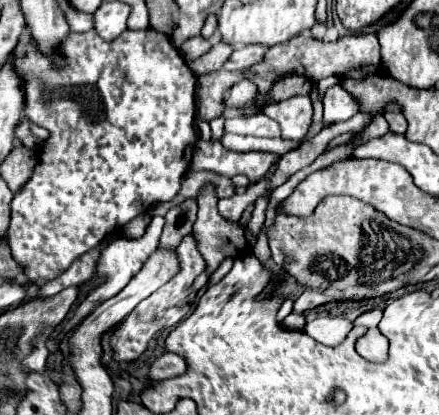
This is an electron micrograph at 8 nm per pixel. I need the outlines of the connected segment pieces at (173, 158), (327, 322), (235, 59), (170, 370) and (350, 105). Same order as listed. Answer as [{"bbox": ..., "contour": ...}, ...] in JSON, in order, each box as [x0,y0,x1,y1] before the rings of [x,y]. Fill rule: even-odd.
[{"bbox":[9,24,199,284],"contour":[[[25,24],[25,34],[21,34],[21,38],[19,38],[19,42],[17,42],[17,46],[13,48],[11,54],[21,54],[21,62],[17,62],[17,66],[21,66],[21,70],[25,70],[25,74],[29,74],[29,82],[25,82],[25,116],[31,122],[35,122],[37,126],[49,130],[49,138],[43,142],[41,150],[39,150],[39,162],[33,170],[33,176],[13,196],[11,226],[9,226],[9,248],[11,248],[13,258],[23,268],[23,274],[27,276],[27,280],[39,284],[39,282],[55,280],[57,276],[61,276],[79,256],[97,248],[105,236],[109,236],[113,232],[119,232],[135,216],[145,214],[153,204],[171,202],[177,196],[177,192],[181,188],[181,182],[183,182],[183,176],[191,166],[193,146],[199,138],[197,130],[195,130],[195,124],[193,124],[195,122],[197,76],[187,68],[179,50],[173,50],[173,46],[169,42],[169,36],[159,34],[151,28],[139,30],[139,32],[125,30],[119,38],[115,38],[111,42],[99,38],[95,30],[89,30],[89,32],[83,32],[83,34],[71,32],[69,38],[65,38],[65,46],[61,46],[61,54],[65,54],[65,70],[53,70],[53,62],[49,62],[49,58],[45,58],[45,54],[41,54],[41,50],[37,50],[37,44],[31,36],[31,30]]]},{"bbox":[305,316,353,346],"contour":[[[319,316],[315,320],[311,320],[305,326],[305,332],[315,338],[317,342],[325,344],[325,346],[337,346],[343,342],[343,338],[351,332],[353,324],[345,318],[331,318],[331,316]]]},{"bbox":[223,46,267,70],"contour":[[[241,46],[237,48],[229,60],[223,64],[225,70],[243,70],[243,68],[249,68],[257,62],[261,62],[261,58],[265,56],[267,48],[265,46]]]},{"bbox":[149,354,185,380],"contour":[[[163,354],[151,364],[149,378],[163,380],[163,378],[171,378],[171,376],[177,376],[177,374],[183,374],[183,372],[185,372],[185,362],[179,356]]]},{"bbox":[323,86,361,124],"contour":[[[331,86],[325,92],[323,106],[325,106],[323,118],[325,118],[327,124],[335,124],[335,122],[341,122],[341,120],[349,120],[351,116],[355,116],[361,110],[359,100],[353,98],[341,86]]]}]

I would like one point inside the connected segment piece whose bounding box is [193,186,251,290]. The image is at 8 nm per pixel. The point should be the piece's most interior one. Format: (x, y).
(217, 238)

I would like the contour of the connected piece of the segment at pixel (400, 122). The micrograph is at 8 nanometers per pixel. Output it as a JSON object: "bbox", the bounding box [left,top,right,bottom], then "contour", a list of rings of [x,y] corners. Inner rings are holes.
{"bbox":[383,112,407,134],"contour":[[[385,112],[383,116],[385,116],[385,120],[389,122],[391,132],[395,132],[395,134],[405,134],[405,130],[407,130],[407,120],[405,120],[405,116],[403,116],[403,114]]]}

